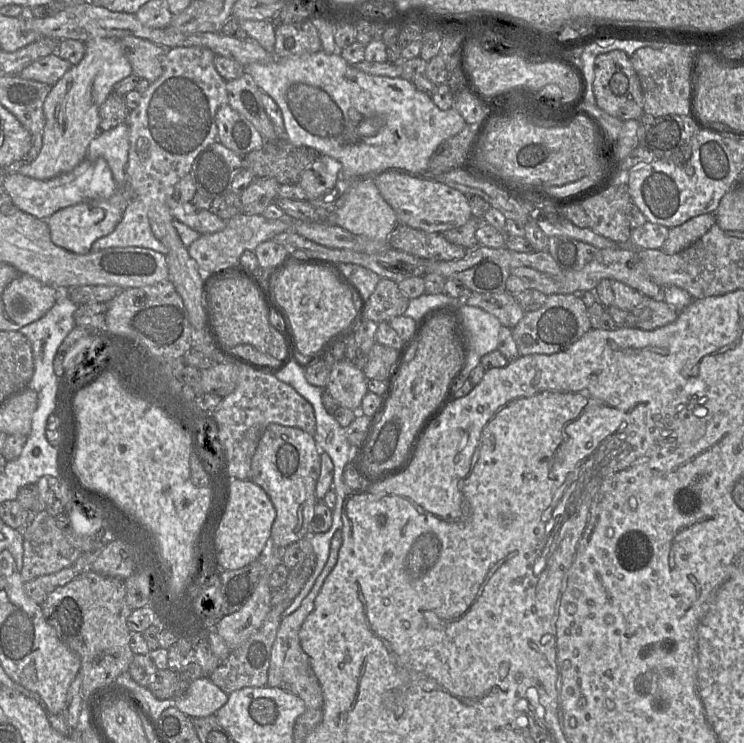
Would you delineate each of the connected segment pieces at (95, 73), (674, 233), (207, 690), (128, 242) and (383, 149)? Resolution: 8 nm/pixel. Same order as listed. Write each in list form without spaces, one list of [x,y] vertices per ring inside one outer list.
[[[94,38],[85,43],[82,60],[72,66],[52,86],[43,111],[45,126],[43,145],[37,158],[24,163],[18,173],[38,180],[48,180],[72,171],[87,155],[90,142],[100,131],[100,108],[114,91],[114,86],[133,74],[119,39]]]
[[[714,213],[693,217],[680,226],[670,228],[668,237],[660,249],[668,255],[676,254],[699,240],[715,223]]]
[[[209,677],[193,681],[184,695],[174,699],[174,706],[191,718],[215,714],[228,701],[229,695]]]
[[[134,195],[115,230],[94,242],[90,252],[114,247],[142,247],[168,254],[167,247],[152,232],[145,205]]]
[[[339,52],[315,53],[277,58],[270,63],[251,63],[245,67],[258,87],[273,98],[280,108],[286,138],[295,145],[317,150],[341,163],[341,177],[352,179],[352,185],[341,207],[331,214],[331,221],[343,229],[374,241],[387,241],[398,225],[395,211],[381,196],[374,177],[386,170],[425,173],[431,155],[445,140],[460,133],[467,123],[451,107],[439,109],[432,97],[416,89],[412,81],[364,73],[347,63]]]

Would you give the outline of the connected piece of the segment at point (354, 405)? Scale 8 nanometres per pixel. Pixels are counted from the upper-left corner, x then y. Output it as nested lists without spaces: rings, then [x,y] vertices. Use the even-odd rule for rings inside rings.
[[[344,358],[330,368],[324,389],[339,406],[359,411],[362,399],[368,392],[367,378],[361,369]]]

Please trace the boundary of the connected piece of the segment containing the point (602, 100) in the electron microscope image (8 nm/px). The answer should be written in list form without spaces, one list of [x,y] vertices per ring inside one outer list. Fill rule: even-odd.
[[[612,50],[595,58],[593,92],[596,105],[617,119],[623,121],[638,120],[644,114],[640,80],[633,68],[631,58],[622,50]]]

